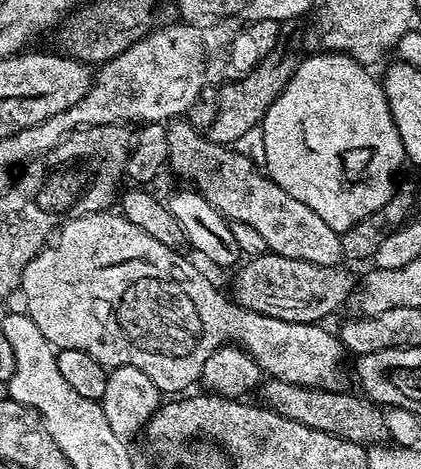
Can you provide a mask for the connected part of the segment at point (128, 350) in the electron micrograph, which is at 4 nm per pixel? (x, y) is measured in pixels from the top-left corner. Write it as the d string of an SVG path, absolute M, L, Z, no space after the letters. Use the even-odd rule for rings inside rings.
M107 209L91 215L81 215L75 219L65 220L62 226L53 232L52 238L54 240L51 243L49 240L45 246L39 249L36 255L28 261L26 268L22 270L20 295L26 298L25 314L29 315L36 325L36 329L40 329L40 333L44 333L44 337L55 349L80 349L84 353L88 353L88 357L96 357L96 361L100 361L100 365L107 369L135 367L140 369L140 373L145 373L151 379L152 385L156 385L159 391L186 393L193 388L190 387L193 383L197 384L201 380L204 361L208 361L208 357L212 357L212 353L216 353L216 349L223 345L237 345L254 358L258 368L269 378L283 379L292 385L300 385L301 387L318 387L321 391L343 390L345 383L342 382L346 379L345 373L342 372L344 348L333 330L325 331L325 326L316 323L280 321L280 317L268 317L264 313L249 311L247 307L242 307L239 303L234 302L227 292L225 295L192 260L185 259L181 255L183 253L181 250L168 245L160 245L160 241L148 237L148 233L144 233L144 229L136 229L136 225L132 225L132 221L128 221L120 213L114 212L113 215L112 212L113 210Z

